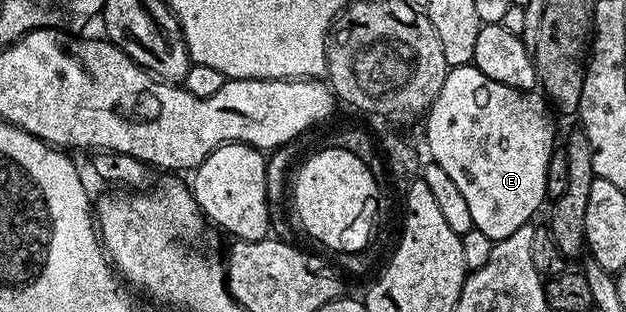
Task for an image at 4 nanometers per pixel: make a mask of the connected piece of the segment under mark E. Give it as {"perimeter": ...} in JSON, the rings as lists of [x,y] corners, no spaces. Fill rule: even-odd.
{"perimeter":[[[464,66],[448,71],[437,98],[426,113],[430,159],[453,178],[457,190],[461,190],[469,205],[472,225],[493,242],[509,238],[513,230],[528,227],[532,223],[531,215],[542,206],[543,200],[548,199],[549,158],[557,148],[550,111],[552,109],[542,95],[493,82],[493,78],[481,74],[479,68]]]}

